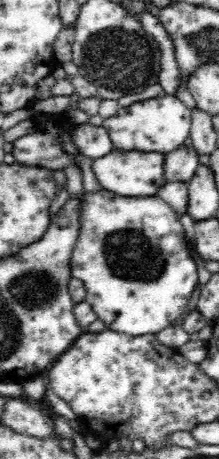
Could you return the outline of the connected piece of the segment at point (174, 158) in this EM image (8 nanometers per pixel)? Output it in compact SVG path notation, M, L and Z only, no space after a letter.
M186 146L165 154L164 179L166 182L181 181L188 183L200 167L199 156L194 147Z

